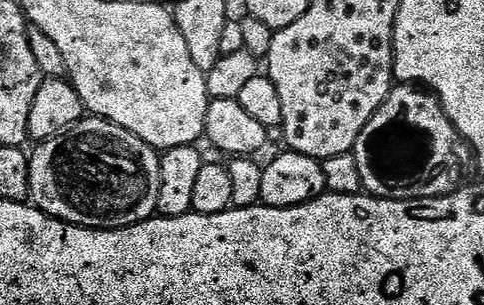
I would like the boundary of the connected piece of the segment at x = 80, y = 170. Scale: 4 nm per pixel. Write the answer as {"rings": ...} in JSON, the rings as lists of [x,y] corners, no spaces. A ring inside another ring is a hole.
{"rings":[[[84,118],[73,129],[74,134],[58,135],[38,144],[30,152],[31,198],[30,202],[62,223],[72,223],[78,227],[91,227],[95,231],[116,231],[122,227],[132,227],[144,223],[158,212],[157,193],[161,185],[159,172],[160,152],[151,147],[141,137],[121,129],[121,125],[110,123],[108,119]]]}

